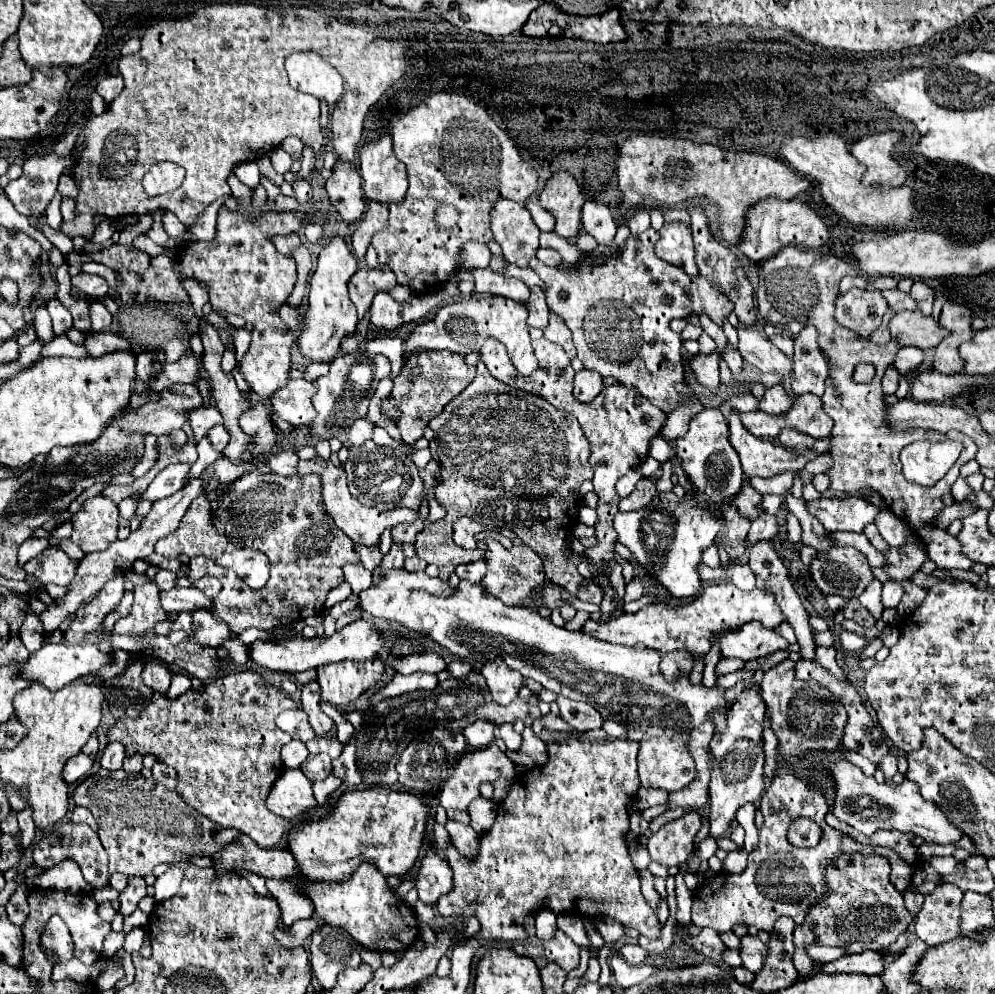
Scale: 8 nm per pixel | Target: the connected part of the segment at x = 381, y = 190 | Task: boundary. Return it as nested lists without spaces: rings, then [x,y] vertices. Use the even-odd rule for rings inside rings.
[[[382,133],[378,141],[370,141],[360,149],[360,175],[366,199],[382,203],[400,201],[408,189],[404,163],[394,155],[390,133]]]

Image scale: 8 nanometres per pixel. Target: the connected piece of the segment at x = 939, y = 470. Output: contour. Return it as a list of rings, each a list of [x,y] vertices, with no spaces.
[[[914,441],[900,453],[902,473],[908,481],[934,485],[956,463],[960,451],[960,441]]]

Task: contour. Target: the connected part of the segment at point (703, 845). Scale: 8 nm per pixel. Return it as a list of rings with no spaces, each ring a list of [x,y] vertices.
[[[706,837],[704,841],[698,843],[698,847],[696,847],[696,857],[702,859],[702,861],[706,861],[706,859],[714,856],[716,849],[718,849],[718,847],[716,847],[716,841],[714,841],[712,837]]]

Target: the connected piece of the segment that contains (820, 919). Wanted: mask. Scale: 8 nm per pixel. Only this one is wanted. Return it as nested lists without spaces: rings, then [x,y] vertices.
[[[846,853],[840,855],[834,863],[826,867],[826,893],[810,905],[806,913],[806,921],[798,927],[794,927],[794,945],[796,947],[808,947],[808,945],[828,945],[828,947],[840,947],[846,951],[846,955],[852,953],[864,953],[868,949],[872,951],[884,951],[888,949],[898,935],[908,931],[908,925],[914,923],[914,917],[904,905],[904,897],[900,891],[894,889],[890,883],[890,861],[880,855],[862,855],[862,853]]]

